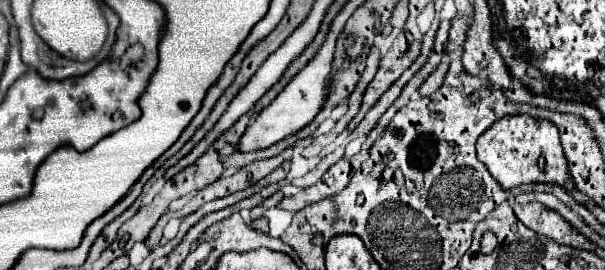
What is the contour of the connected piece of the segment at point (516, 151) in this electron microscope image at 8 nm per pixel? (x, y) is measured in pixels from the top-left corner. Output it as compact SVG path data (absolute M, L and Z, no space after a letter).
M526 114L504 116L496 120L476 142L478 158L490 168L490 174L502 184L502 188L512 190L522 184L536 184L536 182L554 182L564 186L568 192L574 188L572 176L568 176L566 156L560 142L560 134L554 122L532 118Z

